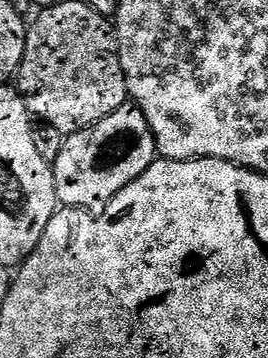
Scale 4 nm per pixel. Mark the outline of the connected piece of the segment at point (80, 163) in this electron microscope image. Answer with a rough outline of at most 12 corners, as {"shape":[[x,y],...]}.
{"shape":[[131,101],[65,138],[57,204],[93,213],[156,162]]}

